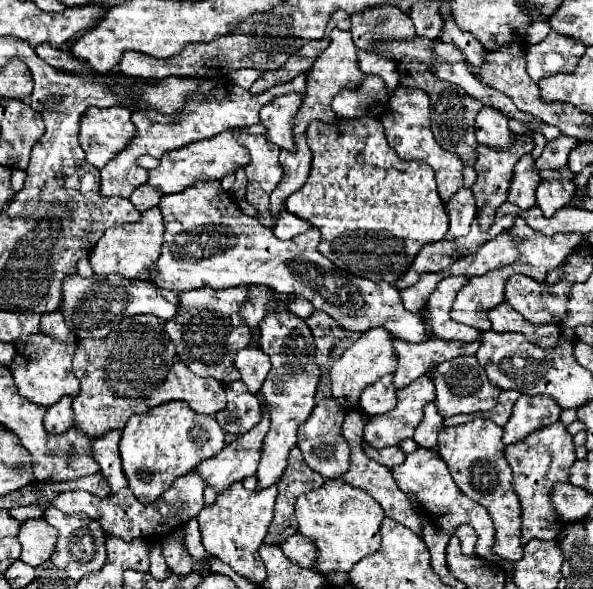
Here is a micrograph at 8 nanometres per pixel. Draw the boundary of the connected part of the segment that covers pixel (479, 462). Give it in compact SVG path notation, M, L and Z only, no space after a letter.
M475 418L461 426L443 428L439 432L439 454L447 462L451 476L459 490L469 496L471 500L479 502L487 508L489 516L495 522L495 554L503 560L517 562L523 558L523 544L521 544L521 504L513 488L513 474L511 466L505 460L505 444L501 440L503 428L491 420Z

